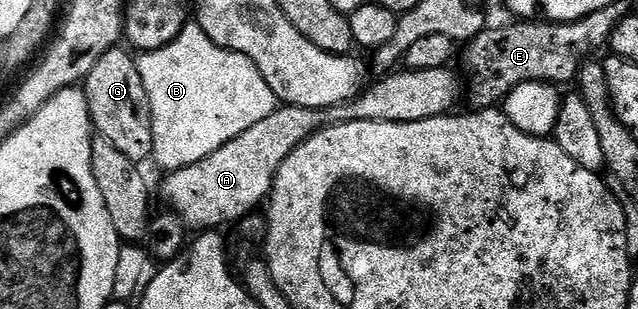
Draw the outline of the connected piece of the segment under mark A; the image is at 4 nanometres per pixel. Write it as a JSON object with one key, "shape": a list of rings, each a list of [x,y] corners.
{"shape":[[[448,66],[446,68],[438,68],[437,70],[413,70],[412,68],[407,68],[406,70],[396,70],[390,74],[384,75],[379,78],[379,81],[375,85],[368,87],[366,90],[359,93],[352,100],[346,100],[340,104],[334,104],[328,108],[297,108],[294,106],[279,106],[273,114],[269,114],[269,118],[265,118],[261,122],[257,122],[257,126],[249,126],[249,130],[245,130],[245,134],[237,134],[237,138],[230,140],[225,146],[221,146],[221,150],[217,150],[213,154],[209,154],[205,158],[201,158],[201,162],[196,164],[187,164],[183,168],[175,168],[174,170],[168,171],[167,176],[163,180],[163,196],[168,200],[170,211],[174,212],[175,215],[182,218],[183,221],[187,223],[188,229],[195,230],[219,230],[222,229],[222,224],[231,224],[236,220],[236,222],[242,221],[244,218],[252,215],[256,211],[255,208],[264,203],[271,195],[271,187],[275,185],[275,175],[277,170],[281,166],[281,162],[285,162],[285,158],[289,158],[289,154],[293,154],[293,150],[297,145],[302,144],[308,136],[312,136],[314,132],[318,132],[321,128],[326,128],[329,124],[344,124],[345,122],[421,122],[422,120],[428,120],[429,118],[437,118],[438,116],[446,116],[448,114],[454,113],[455,108],[465,96],[465,84],[461,79],[460,73],[458,71],[454,72],[454,67]]]}

